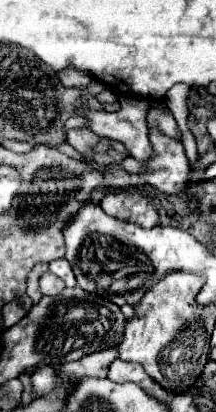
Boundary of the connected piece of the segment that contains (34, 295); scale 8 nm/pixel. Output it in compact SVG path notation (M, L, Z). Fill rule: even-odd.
M38 263L28 275L26 294L30 295L33 304L38 303L42 298L42 293L40 293L39 288L39 279L46 271L48 271L48 265L46 265L46 263Z

